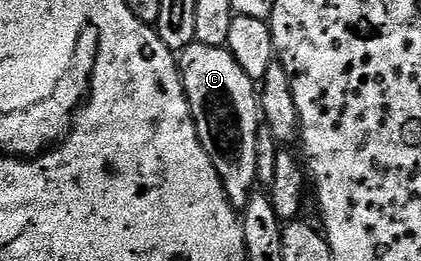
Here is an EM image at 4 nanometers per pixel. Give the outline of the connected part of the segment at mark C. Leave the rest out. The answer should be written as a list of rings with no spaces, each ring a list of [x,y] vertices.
[[[195,42],[180,53],[177,61],[188,106],[196,122],[196,134],[200,134],[204,150],[208,150],[208,158],[212,158],[216,174],[220,174],[220,182],[231,206],[241,210],[250,201],[250,195],[258,184],[256,138],[260,127],[260,92],[256,81],[244,74],[240,62],[232,58],[227,47],[204,46]]]

